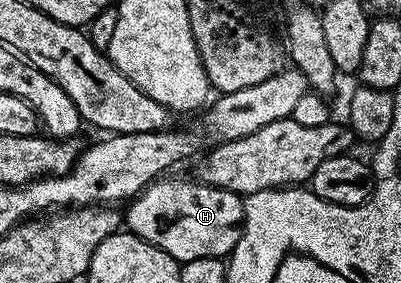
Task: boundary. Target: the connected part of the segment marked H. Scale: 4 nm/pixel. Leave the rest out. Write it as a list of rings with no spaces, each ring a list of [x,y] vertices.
[[[161,177],[127,203],[127,229],[142,240],[162,248],[162,252],[166,252],[173,260],[181,264],[203,258],[227,259],[244,231],[244,198],[229,190],[208,186],[199,180],[187,182],[184,178],[172,177]]]

